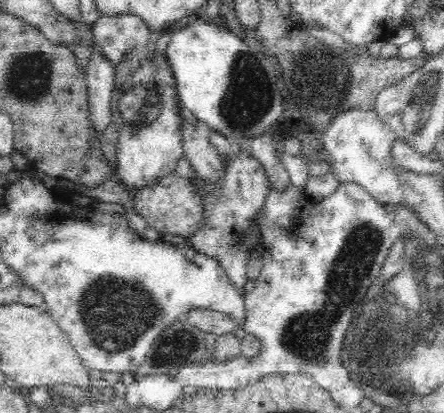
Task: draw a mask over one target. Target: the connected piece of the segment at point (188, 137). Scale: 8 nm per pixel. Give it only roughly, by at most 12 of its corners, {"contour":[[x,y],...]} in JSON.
{"contour":[[181,120],[185,156],[207,182],[225,176],[217,148]]}

